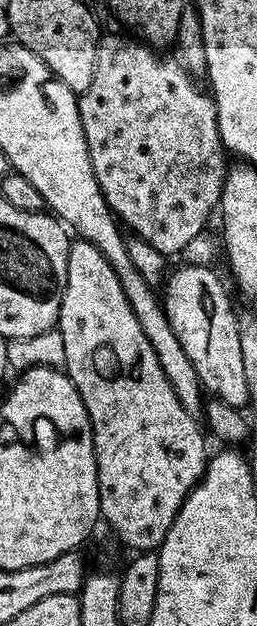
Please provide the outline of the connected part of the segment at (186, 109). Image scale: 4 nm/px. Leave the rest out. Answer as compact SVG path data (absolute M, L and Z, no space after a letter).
M103 34L98 40L96 69L92 77L92 85L88 85L88 89L78 95L78 112L84 129L84 141L88 145L88 157L92 161L92 173L96 173L96 181L100 185L111 211L127 228L129 228L128 226L131 227L129 230L133 234L138 235L148 245L152 245L152 249L158 250L167 257L173 257L173 255L177 256L181 253L188 241L207 230L206 222L209 221L210 214L213 211L215 214L216 208L221 204L222 190L228 170L228 162L226 163L228 152L220 137L214 96L210 94L209 90L205 86L197 87L194 84L197 83L195 76L191 75L186 70L186 66L173 54L155 53L147 44L131 37L129 34L126 35Z

